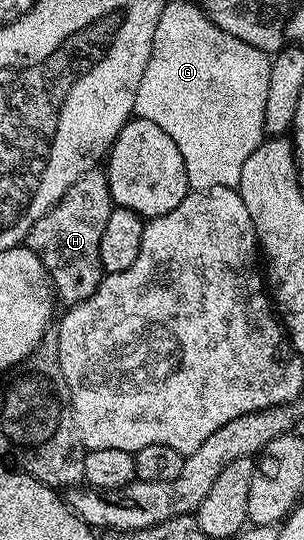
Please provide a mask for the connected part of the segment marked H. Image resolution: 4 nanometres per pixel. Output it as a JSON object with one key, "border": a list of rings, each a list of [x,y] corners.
{"border":[[[105,170],[86,171],[60,197],[60,201],[28,233],[25,246],[40,257],[44,269],[50,275],[55,296],[66,305],[73,305],[92,297],[102,284],[104,272],[100,261],[100,236],[112,210],[110,190]]]}

